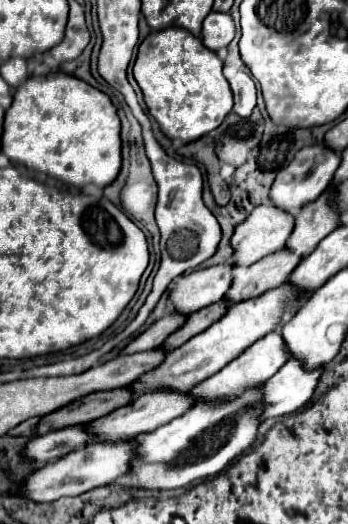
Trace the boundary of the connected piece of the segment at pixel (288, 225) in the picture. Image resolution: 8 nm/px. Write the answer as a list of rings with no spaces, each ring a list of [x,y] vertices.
[[[270,201],[258,205],[246,221],[242,221],[234,235],[232,247],[236,251],[236,265],[252,265],[262,257],[282,249],[286,245],[286,237],[294,231],[294,217]]]

